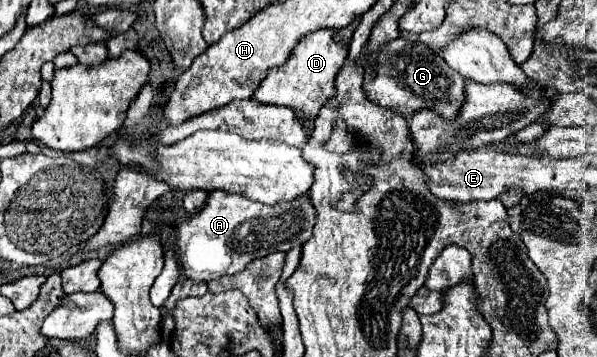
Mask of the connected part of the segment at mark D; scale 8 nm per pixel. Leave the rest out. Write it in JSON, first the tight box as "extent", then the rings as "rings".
{"extent":[253,27,349,119],"rings":[[[327,27],[317,29],[311,35],[305,35],[295,45],[289,59],[267,75],[267,79],[255,91],[253,99],[257,99],[259,103],[293,107],[293,111],[297,111],[297,115],[305,115],[305,119],[315,117],[319,109],[325,105],[325,101],[333,97],[335,77],[341,71],[349,51],[347,43],[341,43],[335,39],[337,35],[339,35],[339,29],[327,29]]]}

